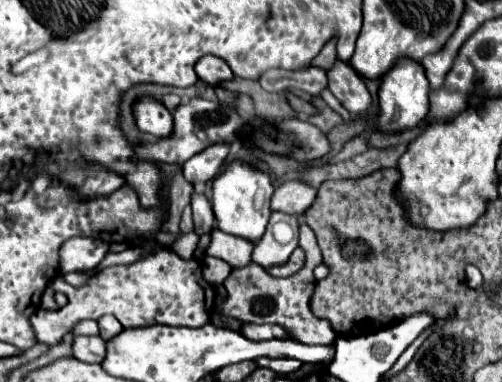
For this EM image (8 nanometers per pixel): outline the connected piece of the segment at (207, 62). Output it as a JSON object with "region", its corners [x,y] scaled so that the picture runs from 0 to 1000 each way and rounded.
{"region":[[[406,144],[394,165],[390,165],[390,191],[402,212],[430,223],[434,212],[454,212],[462,207],[462,181],[454,175],[454,165],[446,165],[438,149],[430,144]]]}

